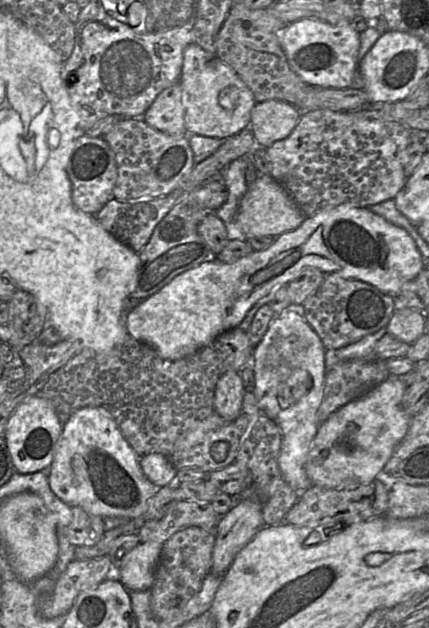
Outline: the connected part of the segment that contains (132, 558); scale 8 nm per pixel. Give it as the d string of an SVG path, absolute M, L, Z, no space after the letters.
M139 542L125 555L118 568L118 580L128 591L151 588L162 546L159 542Z

